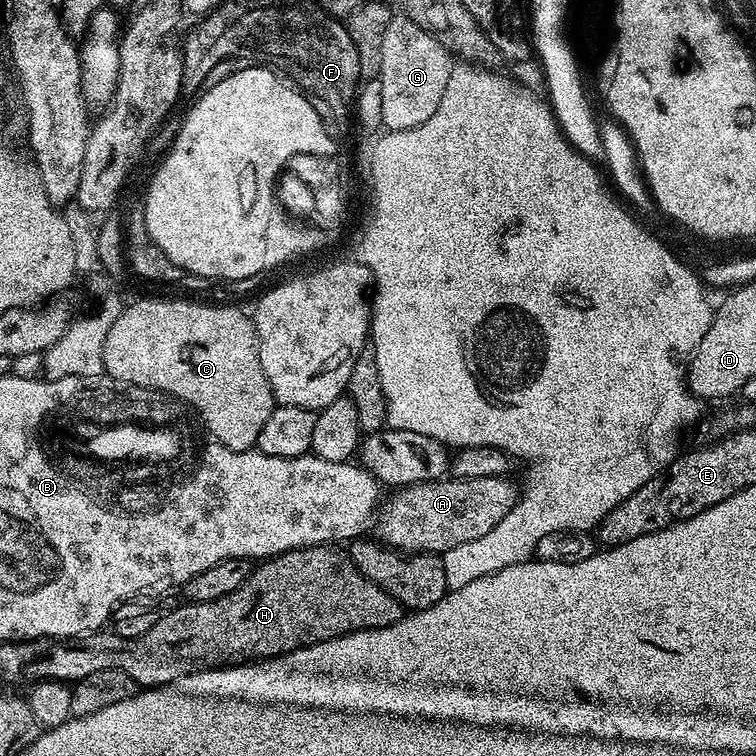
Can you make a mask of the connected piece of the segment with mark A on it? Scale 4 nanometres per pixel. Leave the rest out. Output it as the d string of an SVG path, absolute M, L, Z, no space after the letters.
M487 476L469 480L427 480L397 488L391 495L381 503L374 517L375 539L401 552L442 554L454 546L462 546L462 542L474 542L474 538L490 534L490 530L517 507L516 499L519 496L521 499L522 492L516 489L512 478Z

